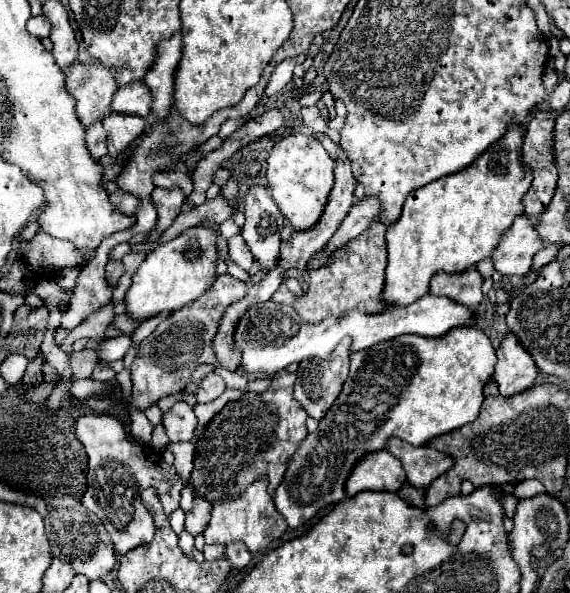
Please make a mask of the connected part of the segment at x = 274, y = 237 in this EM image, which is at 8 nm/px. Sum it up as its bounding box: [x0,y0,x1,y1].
[242,187,284,269]

